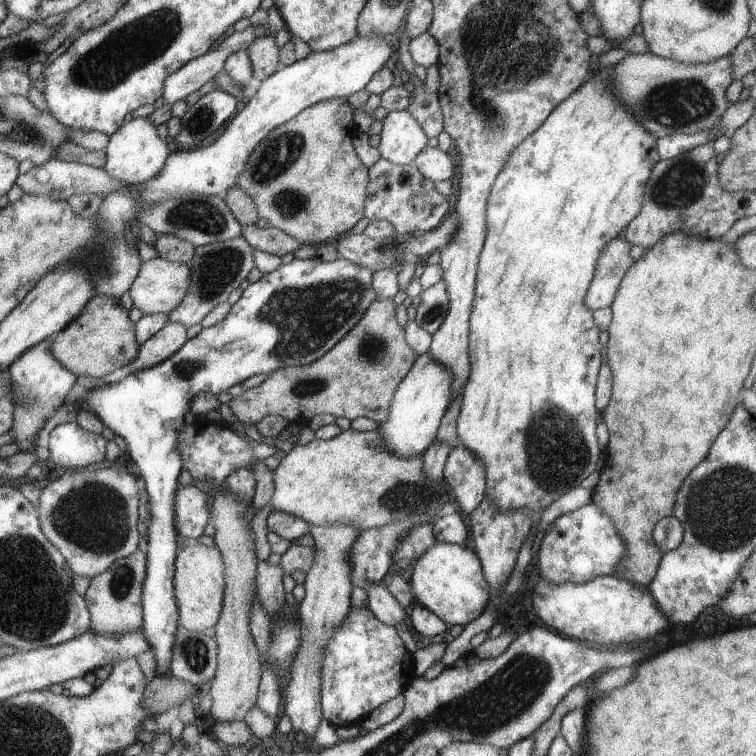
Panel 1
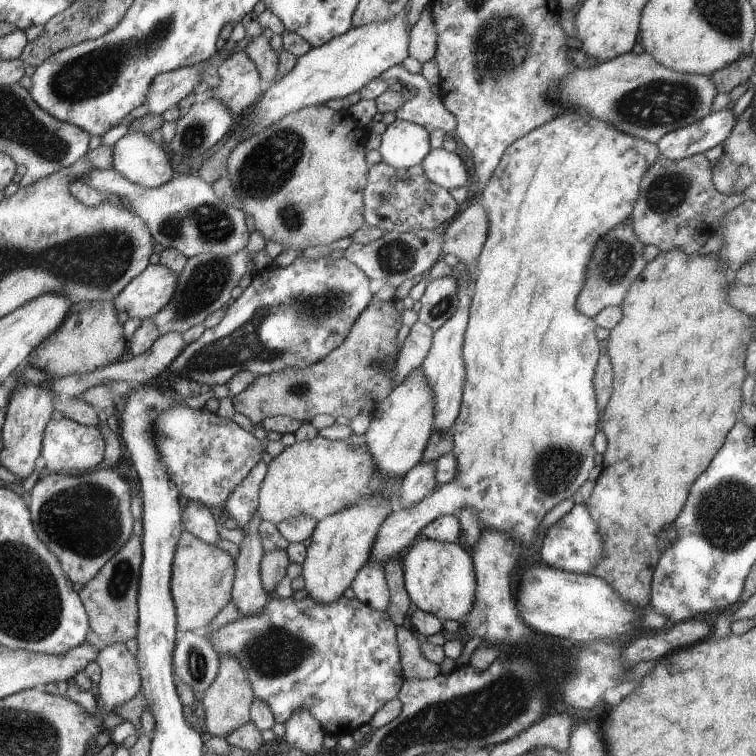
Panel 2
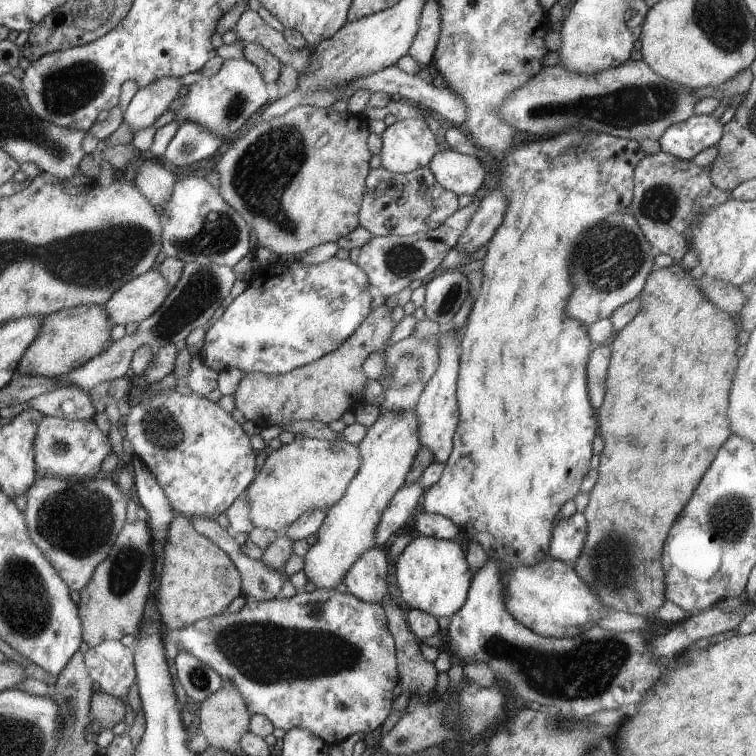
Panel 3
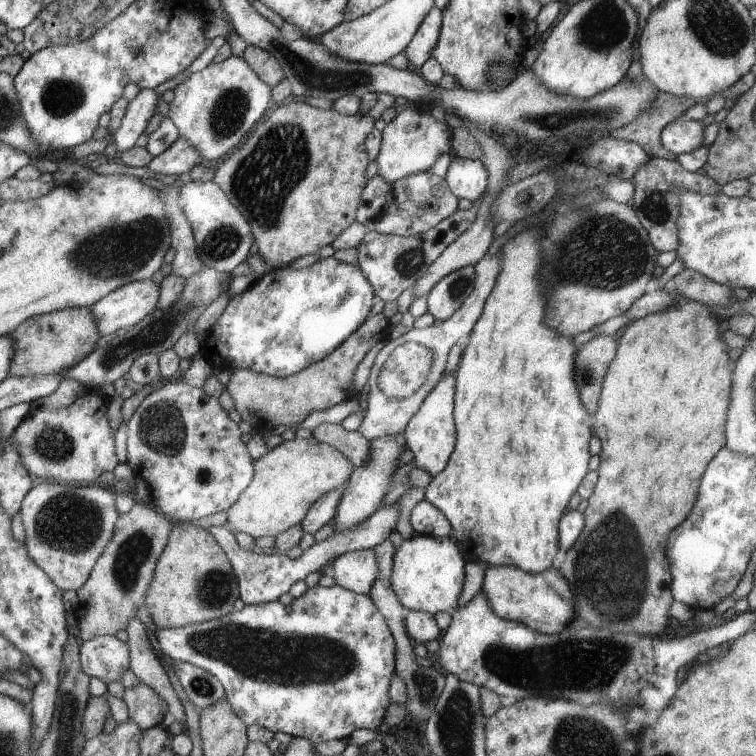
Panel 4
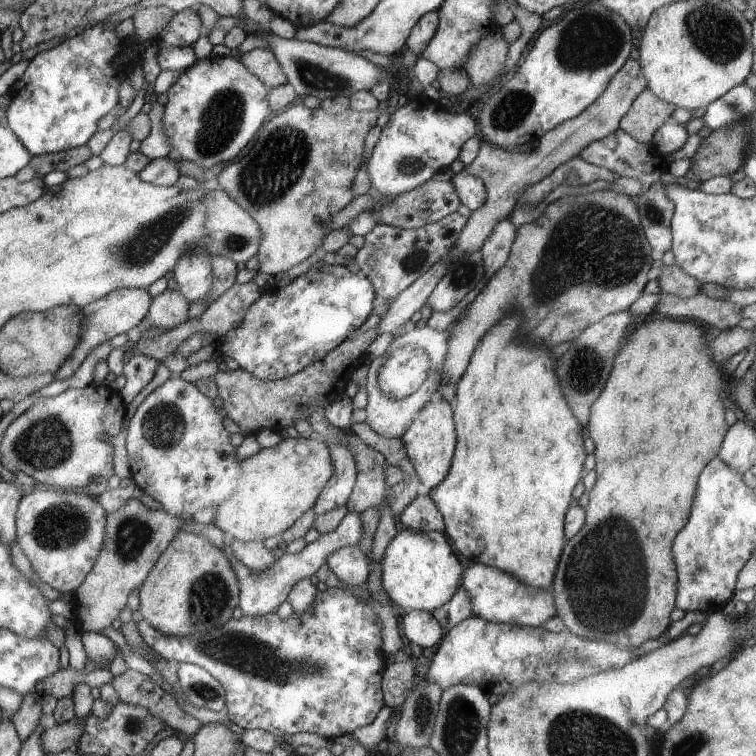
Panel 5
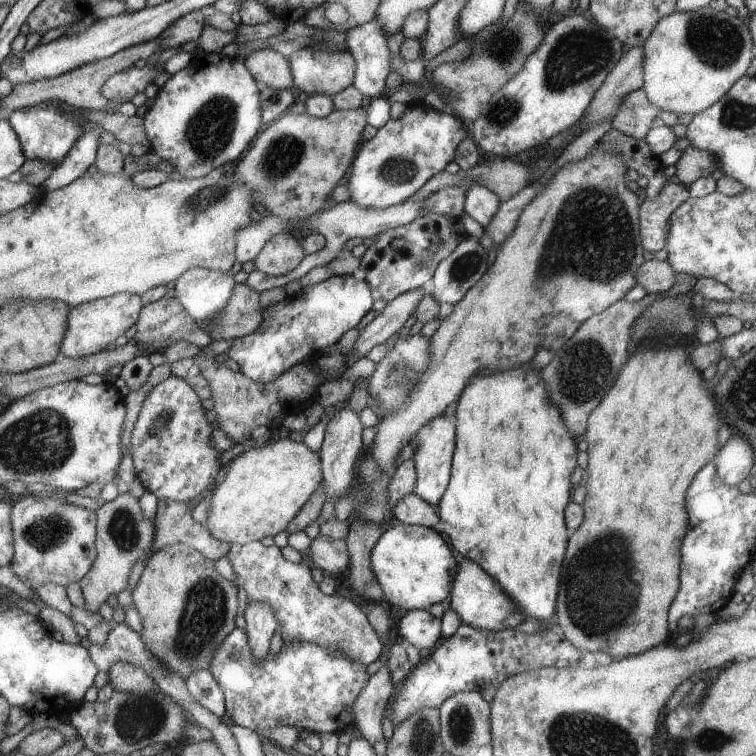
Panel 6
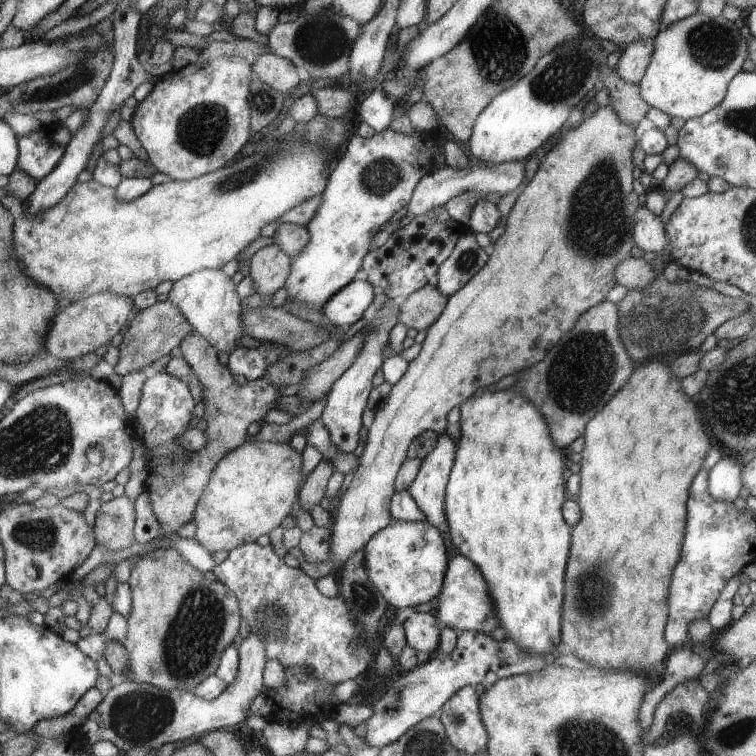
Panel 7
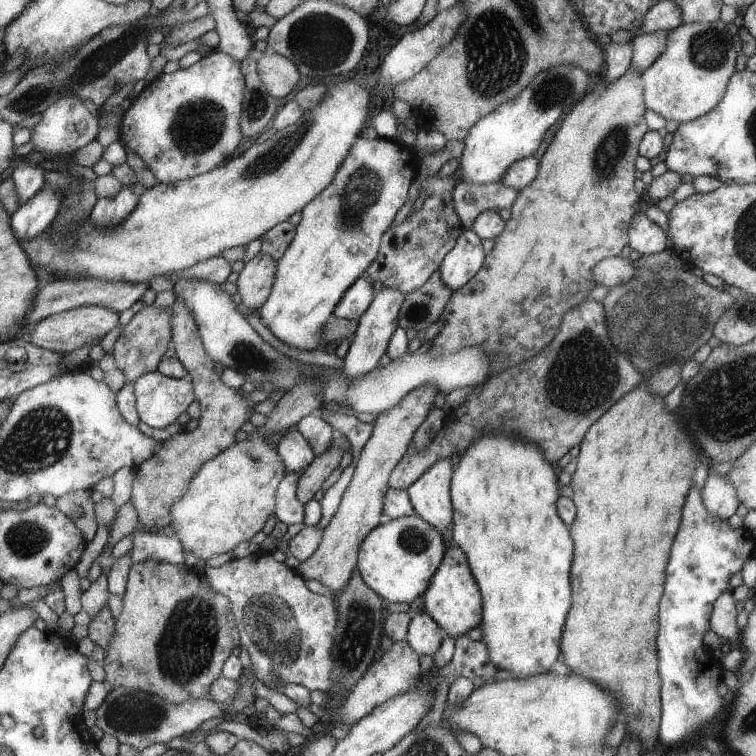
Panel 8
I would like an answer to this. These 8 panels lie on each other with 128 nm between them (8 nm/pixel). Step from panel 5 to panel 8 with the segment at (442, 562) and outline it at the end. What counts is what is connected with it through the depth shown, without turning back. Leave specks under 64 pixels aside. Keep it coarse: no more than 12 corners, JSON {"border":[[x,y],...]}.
{"border":[[417,515],[385,519],[356,569],[390,603],[426,594],[440,532]]}

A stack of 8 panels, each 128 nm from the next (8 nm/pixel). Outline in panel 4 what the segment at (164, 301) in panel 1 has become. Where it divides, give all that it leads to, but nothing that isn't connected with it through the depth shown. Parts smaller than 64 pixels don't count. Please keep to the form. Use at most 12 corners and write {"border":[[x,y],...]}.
{"border":[[134,281],[90,307],[101,336],[154,313],[158,284]]}

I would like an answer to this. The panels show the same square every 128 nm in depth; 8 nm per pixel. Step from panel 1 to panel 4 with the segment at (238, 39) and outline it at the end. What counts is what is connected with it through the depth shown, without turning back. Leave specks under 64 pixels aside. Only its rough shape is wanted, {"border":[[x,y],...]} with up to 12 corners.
{"border":[[140,89],[114,132],[117,158],[136,145],[160,98]]}

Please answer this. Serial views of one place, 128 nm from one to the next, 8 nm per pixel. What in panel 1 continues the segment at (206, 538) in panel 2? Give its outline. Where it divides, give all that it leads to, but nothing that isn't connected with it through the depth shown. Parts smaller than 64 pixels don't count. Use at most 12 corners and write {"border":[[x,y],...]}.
{"border":[[178,488],[178,534],[199,539],[209,524],[208,496]]}

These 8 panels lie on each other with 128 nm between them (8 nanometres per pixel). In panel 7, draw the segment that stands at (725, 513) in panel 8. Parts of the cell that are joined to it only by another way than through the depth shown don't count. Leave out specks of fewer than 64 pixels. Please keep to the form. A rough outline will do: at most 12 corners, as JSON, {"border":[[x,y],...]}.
{"border":[[723,454],[708,472],[710,496],[732,502],[742,490],[740,458]]}

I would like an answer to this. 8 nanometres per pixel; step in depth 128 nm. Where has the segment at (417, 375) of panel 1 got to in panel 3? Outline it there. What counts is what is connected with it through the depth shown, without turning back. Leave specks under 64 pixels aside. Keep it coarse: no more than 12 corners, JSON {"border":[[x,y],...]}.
{"border":[[415,408],[380,413],[303,558],[335,589],[374,548],[418,452]]}

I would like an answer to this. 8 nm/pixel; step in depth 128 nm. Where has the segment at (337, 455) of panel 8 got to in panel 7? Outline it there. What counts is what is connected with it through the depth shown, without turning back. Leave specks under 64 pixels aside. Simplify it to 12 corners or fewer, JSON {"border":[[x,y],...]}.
{"border":[[323,459],[305,478],[298,501],[310,510],[320,504],[335,469]]}

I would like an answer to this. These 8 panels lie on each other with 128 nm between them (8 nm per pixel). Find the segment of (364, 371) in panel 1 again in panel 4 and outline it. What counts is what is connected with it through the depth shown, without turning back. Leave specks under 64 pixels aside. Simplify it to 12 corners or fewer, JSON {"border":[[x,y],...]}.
{"border":[[380,312],[293,375],[233,371],[226,390],[260,433],[358,395],[358,364],[388,340]]}

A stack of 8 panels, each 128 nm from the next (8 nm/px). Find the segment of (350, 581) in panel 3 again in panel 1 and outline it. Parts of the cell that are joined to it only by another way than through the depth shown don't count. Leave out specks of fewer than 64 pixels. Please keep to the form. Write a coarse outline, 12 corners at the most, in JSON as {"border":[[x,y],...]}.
{"border":[[382,584],[366,588],[368,608],[389,626],[406,610]]}

